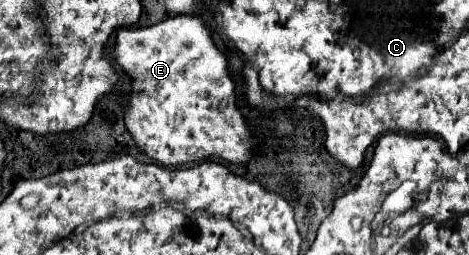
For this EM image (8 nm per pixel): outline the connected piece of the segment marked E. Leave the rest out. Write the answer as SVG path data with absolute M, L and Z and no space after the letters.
M174 16L174 18L168 18L160 24L154 24L154 26L148 26L148 28L122 28L116 36L116 62L124 68L124 72L134 80L132 82L132 100L128 102L128 108L126 108L126 128L128 132L134 136L136 144L154 160L158 160L160 164L164 166L178 166L178 164L188 164L188 162L198 162L202 158L208 158L208 156L220 156L228 162L236 162L236 164L246 164L250 154L252 154L252 144L250 144L250 130L236 106L235 87L231 79L230 73L227 68L227 60L224 58L224 54L214 46L212 38L210 38L210 32L208 28L202 24L202 20L198 18L192 18L192 16Z

